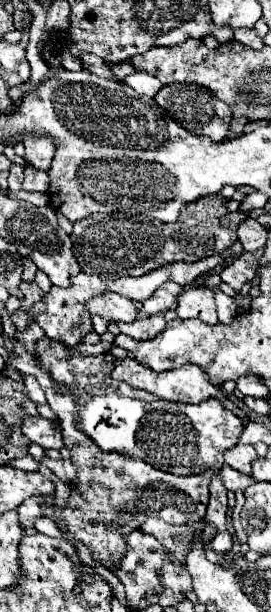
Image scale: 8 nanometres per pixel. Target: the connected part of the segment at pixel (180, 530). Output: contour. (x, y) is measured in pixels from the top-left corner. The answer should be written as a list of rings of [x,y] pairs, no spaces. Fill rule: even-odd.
[[[147,519],[141,527],[145,533],[153,535],[165,549],[175,557],[175,561],[183,563],[183,553],[187,553],[187,545],[191,545],[191,537],[195,529],[205,529],[201,521],[197,523],[183,523],[183,525],[169,525],[159,519]]]

